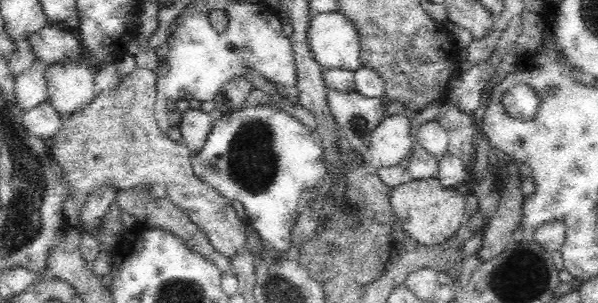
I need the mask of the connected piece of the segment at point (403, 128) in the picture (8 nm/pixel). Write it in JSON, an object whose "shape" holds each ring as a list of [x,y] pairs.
{"shape":[[[388,113],[372,131],[367,159],[376,167],[391,167],[406,158],[415,141],[408,117]]]}

